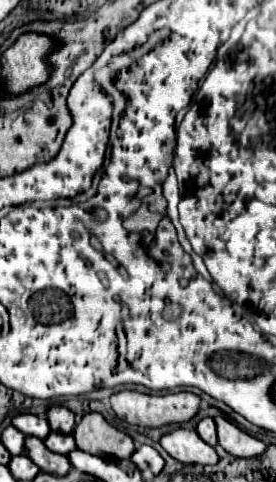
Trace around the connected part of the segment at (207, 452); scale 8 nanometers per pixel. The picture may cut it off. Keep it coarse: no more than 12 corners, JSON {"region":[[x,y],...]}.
{"region":[[175,427],[159,439],[181,463],[219,461],[195,429]]}

